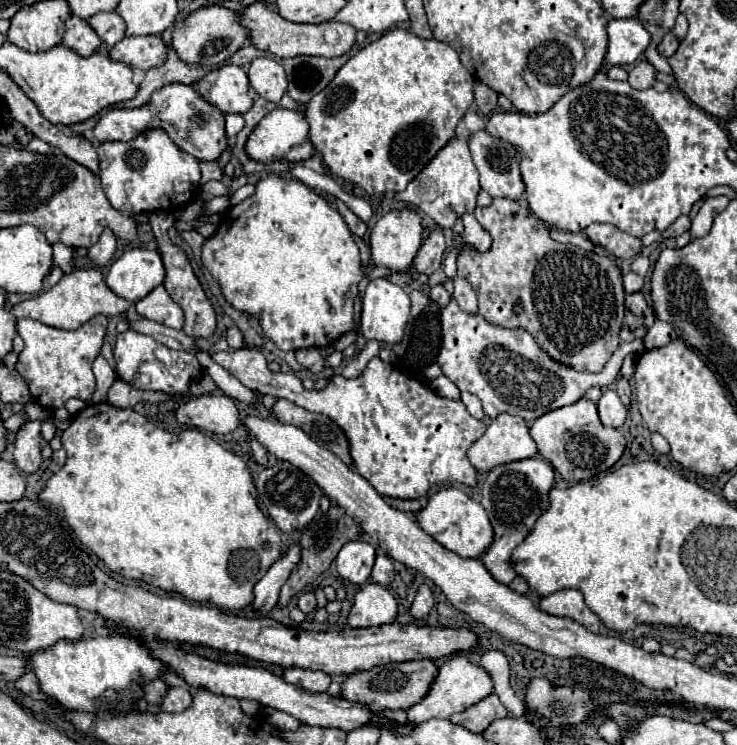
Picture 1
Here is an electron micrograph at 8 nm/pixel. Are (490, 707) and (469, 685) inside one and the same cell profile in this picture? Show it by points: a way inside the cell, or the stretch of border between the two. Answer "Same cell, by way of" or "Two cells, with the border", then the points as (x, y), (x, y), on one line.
Two cells, with the border (450, 718), (454, 713), (465, 711), (468, 707), (479, 703), (493, 692)

